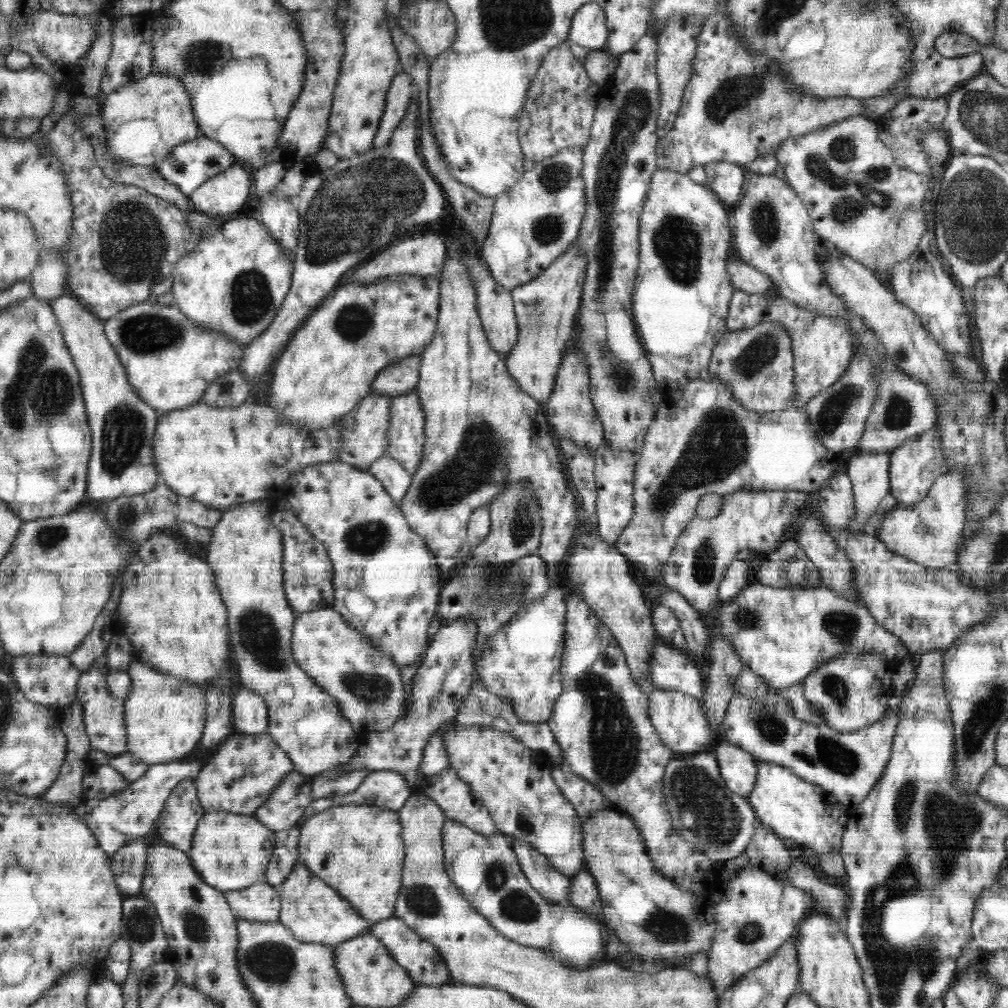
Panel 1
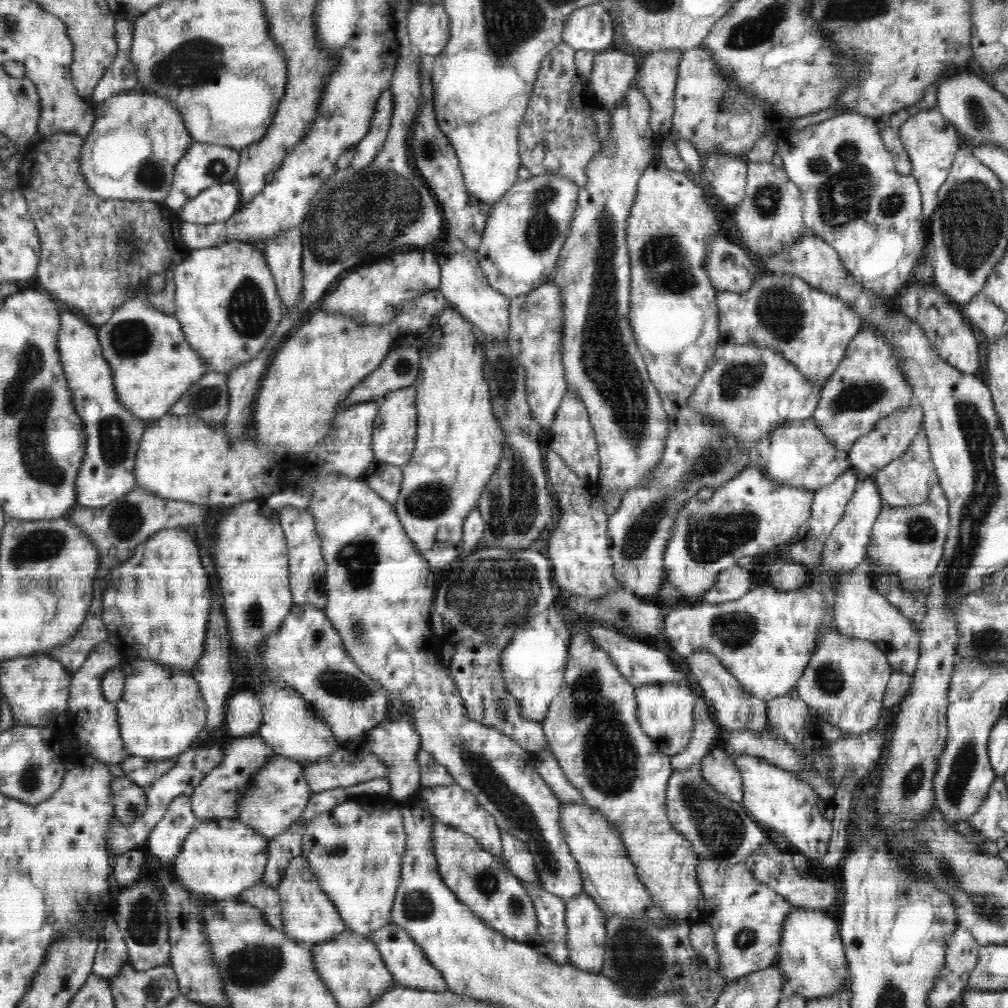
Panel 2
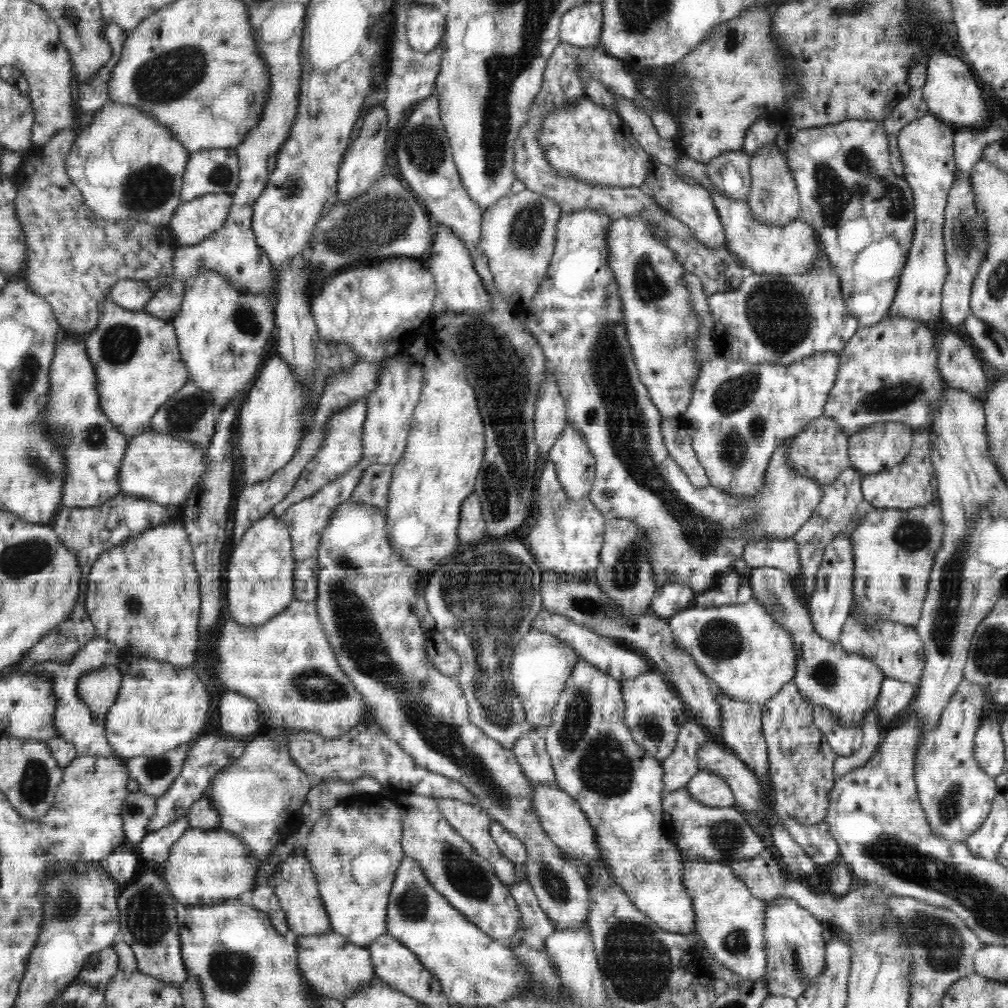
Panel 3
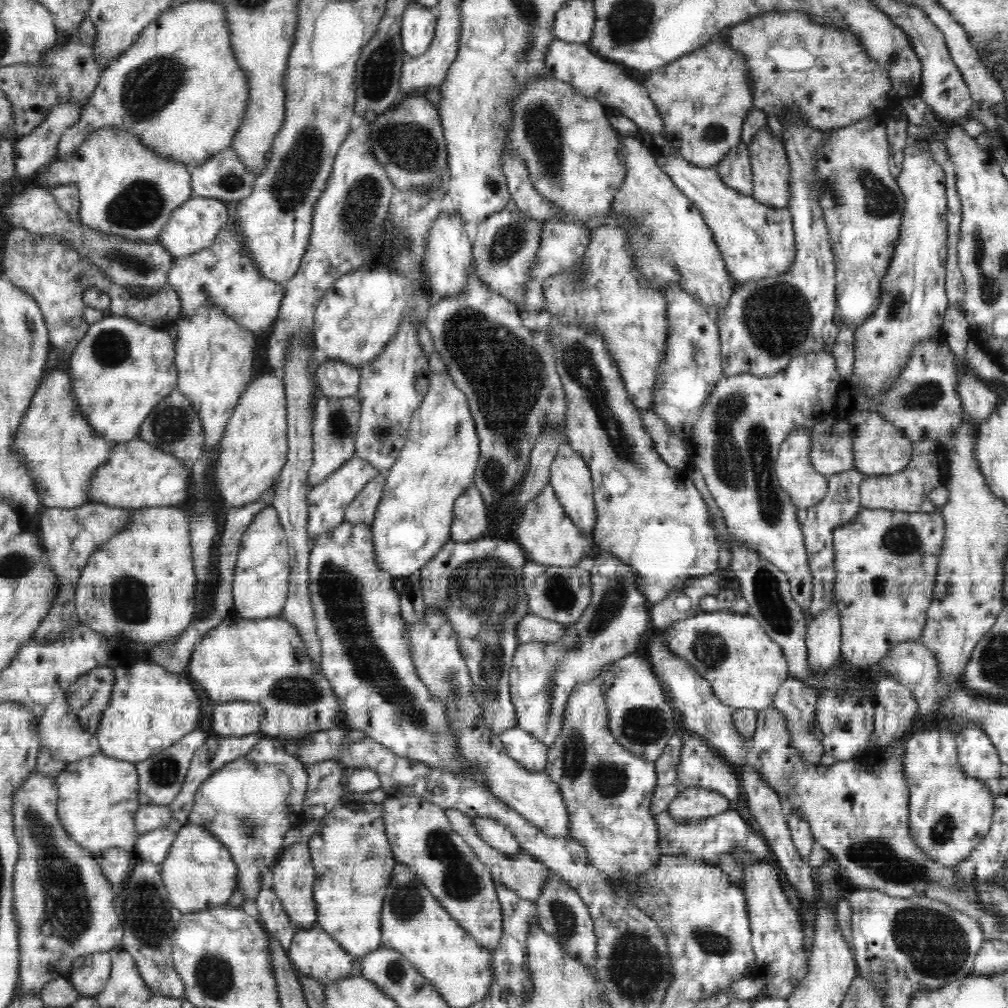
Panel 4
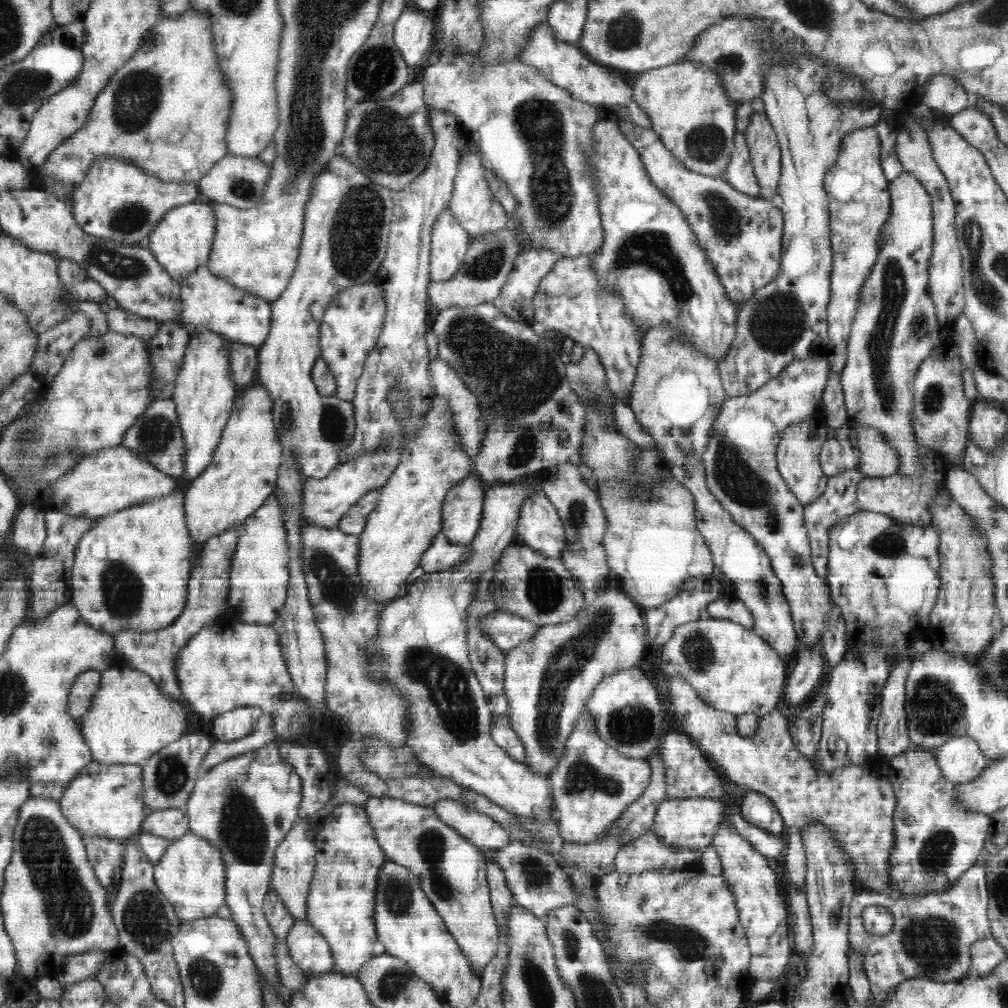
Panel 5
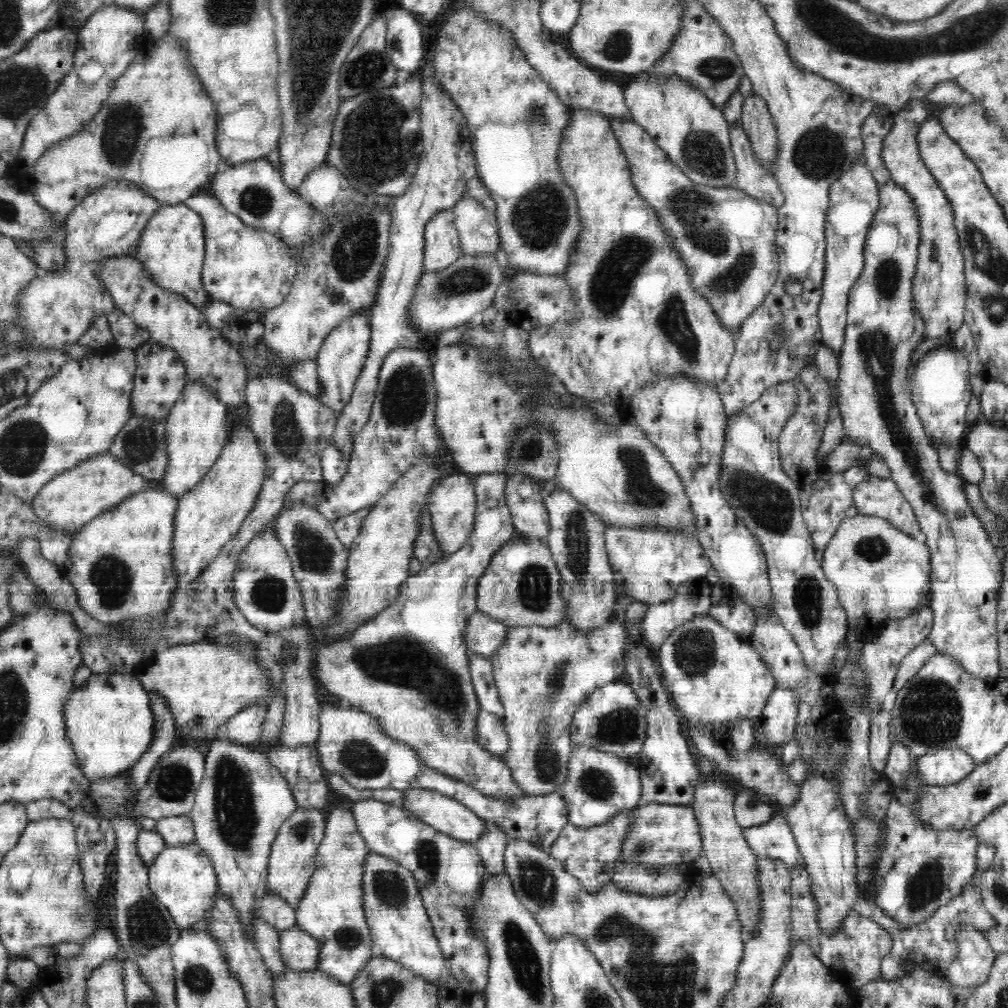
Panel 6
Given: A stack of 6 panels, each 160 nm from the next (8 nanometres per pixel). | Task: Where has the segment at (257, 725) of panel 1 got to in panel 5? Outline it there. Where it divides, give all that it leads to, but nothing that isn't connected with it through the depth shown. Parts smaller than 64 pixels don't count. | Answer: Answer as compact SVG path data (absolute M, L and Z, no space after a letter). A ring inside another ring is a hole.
M242 706L224 712L213 721L213 734L218 741L234 741L238 738L247 737L253 726L265 713L259 706Z

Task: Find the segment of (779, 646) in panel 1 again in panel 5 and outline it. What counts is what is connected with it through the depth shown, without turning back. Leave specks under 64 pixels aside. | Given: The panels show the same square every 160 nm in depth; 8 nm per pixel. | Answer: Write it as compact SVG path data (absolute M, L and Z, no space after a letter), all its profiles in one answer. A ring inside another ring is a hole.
M705 615L700 620L677 626L668 642L663 644L661 654L660 667L666 677L687 682L702 702L718 711L736 715L756 713L760 718L780 707L790 666L756 628L744 628L741 624Z

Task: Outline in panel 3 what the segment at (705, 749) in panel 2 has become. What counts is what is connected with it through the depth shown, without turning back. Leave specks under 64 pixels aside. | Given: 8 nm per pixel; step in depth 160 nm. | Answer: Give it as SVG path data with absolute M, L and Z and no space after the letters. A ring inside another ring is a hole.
M691 715L677 736L676 746L670 756L661 760L664 771L663 794L684 788L698 772L697 750L706 743L706 732Z

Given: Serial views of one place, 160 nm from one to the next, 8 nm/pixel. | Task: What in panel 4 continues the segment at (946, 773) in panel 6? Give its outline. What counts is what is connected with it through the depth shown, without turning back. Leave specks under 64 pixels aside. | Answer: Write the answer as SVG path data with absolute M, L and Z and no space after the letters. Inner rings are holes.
M977 726L959 731L955 738L957 761L966 776L995 781L1000 776L1002 761L990 737Z

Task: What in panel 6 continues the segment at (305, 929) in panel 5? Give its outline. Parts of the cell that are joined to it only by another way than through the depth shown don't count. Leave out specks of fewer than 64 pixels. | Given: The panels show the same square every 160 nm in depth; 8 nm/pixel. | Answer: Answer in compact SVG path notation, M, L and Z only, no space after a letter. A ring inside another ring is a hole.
M296 927L279 931L279 934L281 959L290 971L302 973L316 970L320 956L320 942Z

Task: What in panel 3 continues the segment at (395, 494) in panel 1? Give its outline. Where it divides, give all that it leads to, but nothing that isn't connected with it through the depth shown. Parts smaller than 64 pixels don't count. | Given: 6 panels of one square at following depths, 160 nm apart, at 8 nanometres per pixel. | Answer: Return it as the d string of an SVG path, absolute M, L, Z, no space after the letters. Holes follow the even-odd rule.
M367 463L365 473L360 476L360 482L352 493L351 501L384 510L388 502L393 470L392 465Z

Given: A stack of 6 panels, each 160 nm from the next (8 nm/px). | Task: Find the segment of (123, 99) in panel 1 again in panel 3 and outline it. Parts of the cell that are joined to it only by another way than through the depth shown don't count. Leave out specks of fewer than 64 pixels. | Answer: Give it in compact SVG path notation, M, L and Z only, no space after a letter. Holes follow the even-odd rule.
M107 102L93 113L92 124L77 136L66 157L65 169L96 218L110 222L135 220L152 226L167 226L182 203L182 176L188 158L190 152L175 139L167 125L152 120L149 114L140 112L135 106Z

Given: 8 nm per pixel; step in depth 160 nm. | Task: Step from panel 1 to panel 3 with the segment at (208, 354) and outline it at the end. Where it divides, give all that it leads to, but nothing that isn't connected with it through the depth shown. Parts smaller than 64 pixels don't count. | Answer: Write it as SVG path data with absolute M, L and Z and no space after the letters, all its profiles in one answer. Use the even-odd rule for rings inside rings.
M110 296L103 302L102 312L97 320L96 328L83 336L85 351L96 371L96 390L100 397L102 413L108 421L118 427L126 437L134 437L149 430L154 414L164 402L180 390L189 381L186 363L181 359L178 339L172 321L164 322L141 310L124 310Z

